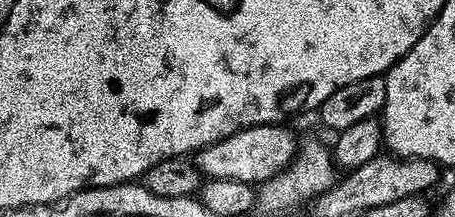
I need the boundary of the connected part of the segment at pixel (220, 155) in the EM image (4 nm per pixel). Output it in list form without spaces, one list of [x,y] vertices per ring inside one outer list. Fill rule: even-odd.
[[[288,124],[251,126],[234,132],[234,136],[226,136],[226,140],[218,140],[218,144],[210,144],[206,149],[196,151],[194,161],[205,179],[225,178],[263,184],[288,167],[296,158],[297,149],[296,134]]]

